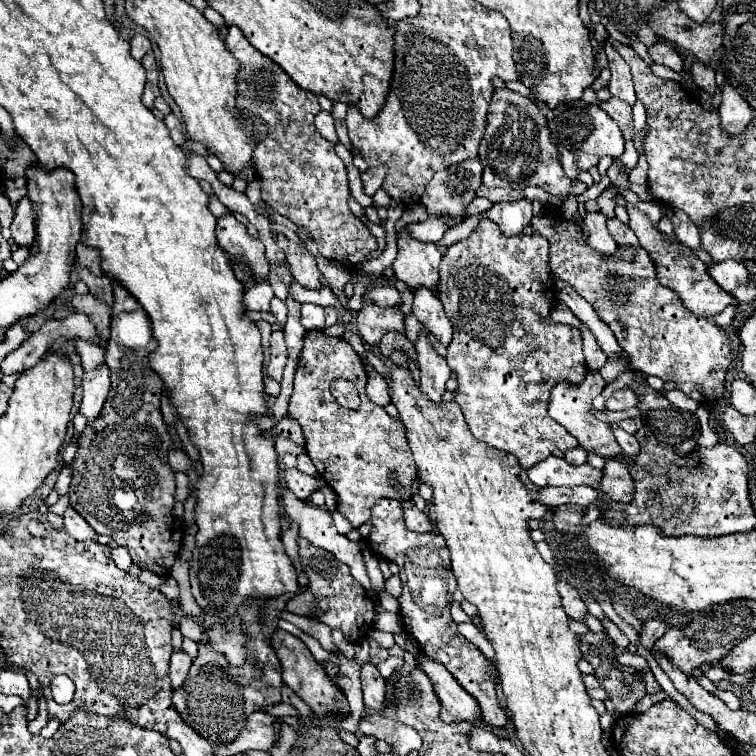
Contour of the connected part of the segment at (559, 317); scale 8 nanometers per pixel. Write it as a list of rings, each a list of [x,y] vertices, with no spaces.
[[[565,304],[564,309],[553,308],[550,313],[550,319],[555,323],[563,323],[578,329],[580,328],[580,321]]]

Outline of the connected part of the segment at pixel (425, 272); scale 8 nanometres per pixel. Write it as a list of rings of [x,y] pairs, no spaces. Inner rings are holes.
[[[408,229],[398,233],[398,257],[392,269],[394,277],[404,281],[412,291],[420,287],[436,291],[440,259],[442,255],[434,243],[424,245],[408,237]]]

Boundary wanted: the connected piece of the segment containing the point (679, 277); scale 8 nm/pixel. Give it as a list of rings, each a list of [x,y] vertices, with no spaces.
[[[612,163],[612,167],[608,169],[608,177],[610,181],[620,189],[620,195],[626,199],[626,205],[628,205],[628,215],[630,215],[630,223],[628,227],[636,233],[638,241],[640,241],[640,247],[648,251],[650,259],[654,261],[656,265],[656,279],[666,285],[668,289],[672,289],[680,301],[684,303],[684,307],[690,311],[690,313],[696,313],[696,315],[702,315],[702,317],[714,317],[718,315],[720,311],[724,311],[728,305],[738,305],[738,301],[726,293],[706,271],[706,265],[684,245],[680,243],[672,243],[670,237],[662,235],[660,231],[656,231],[650,223],[650,219],[646,215],[642,215],[638,209],[636,209],[636,203],[640,203],[640,199],[630,191],[626,189],[630,185],[628,181],[628,175],[622,173],[622,165],[618,163]]]

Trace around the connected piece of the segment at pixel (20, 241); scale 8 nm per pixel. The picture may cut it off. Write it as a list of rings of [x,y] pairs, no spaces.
[[[24,197],[24,201],[18,203],[10,231],[12,231],[12,239],[18,247],[32,245],[36,231],[34,231],[34,211],[32,211],[32,203],[28,197]]]

